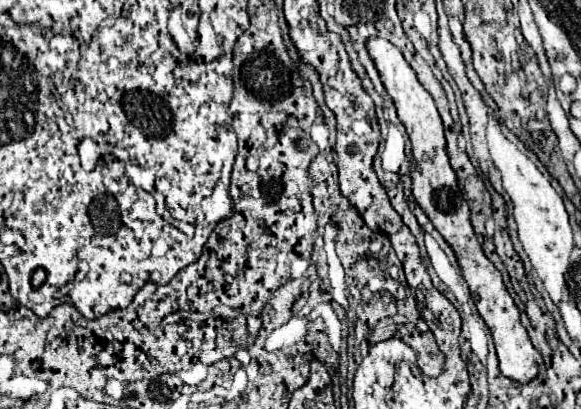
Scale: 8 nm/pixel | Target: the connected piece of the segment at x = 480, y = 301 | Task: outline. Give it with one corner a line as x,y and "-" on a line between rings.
374,37
368,41
368,51
370,57
374,59
374,65
382,77
382,83
392,97
398,117
404,123
410,141
412,141
412,193
416,203
422,207
422,211
430,217
434,227
440,231
440,235
448,241
448,245
454,249
458,257
458,265
462,269
462,275
470,287
472,299
476,303
478,313
486,321
486,325
492,331
498,361
500,361
500,371
504,377
518,381
518,383
530,383
532,379
538,377
546,369
542,355
534,349
524,325
520,323
520,311
516,303
512,301
510,293
506,291
506,285
502,281
502,273
494,267
494,263
484,255
476,233
470,223
470,207
462,199
460,189
458,189
458,179
456,171
452,169
448,161
448,151
446,151
446,137
444,137
444,127
440,113
436,109
436,103
432,95
422,87
418,81
414,69
408,65
404,55
386,39

